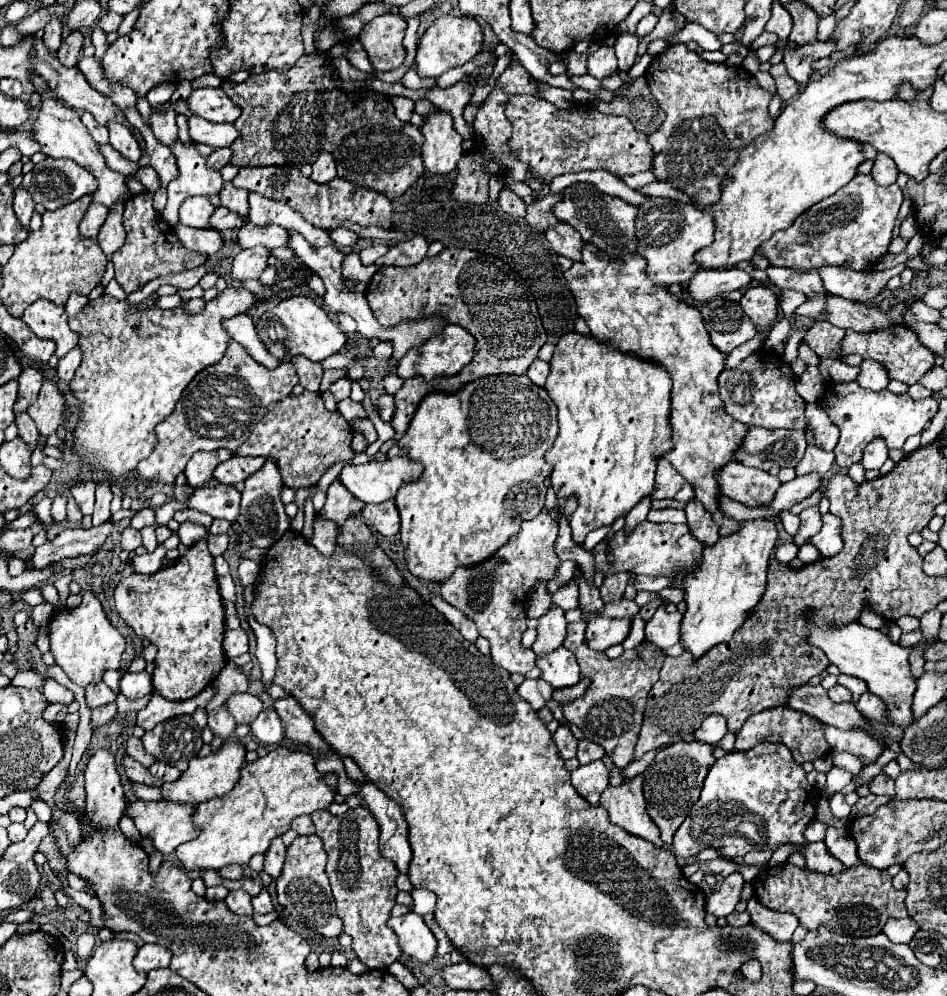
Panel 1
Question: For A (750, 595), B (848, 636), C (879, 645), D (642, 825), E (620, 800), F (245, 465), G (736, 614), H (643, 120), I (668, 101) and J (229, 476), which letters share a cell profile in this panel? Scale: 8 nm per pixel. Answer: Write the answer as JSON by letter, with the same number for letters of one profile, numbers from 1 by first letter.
{"A":1,"B":2,"C":2,"D":3,"E":3,"F":4,"G":1,"H":5,"I":6,"J":4}

